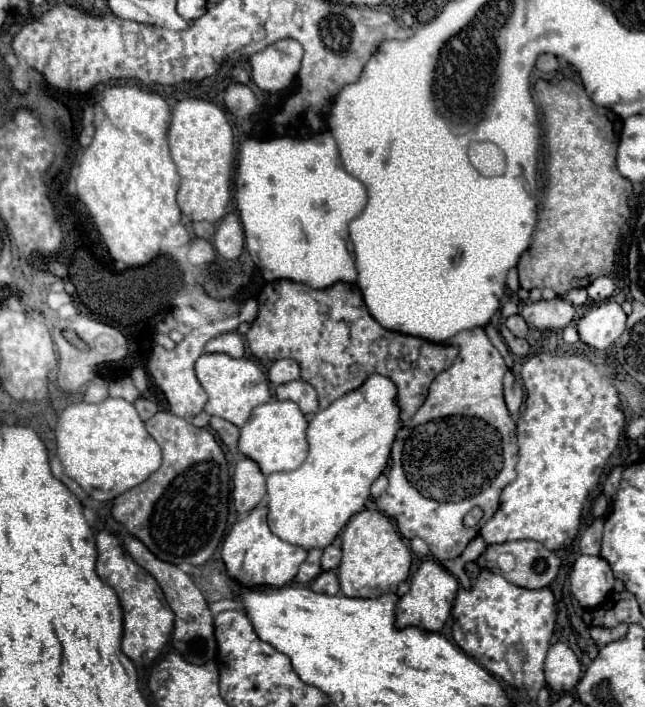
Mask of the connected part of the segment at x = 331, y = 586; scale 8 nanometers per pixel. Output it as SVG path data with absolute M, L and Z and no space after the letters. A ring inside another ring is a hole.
M323 571L313 583L311 589L317 593L327 593L327 595L337 595L339 593L339 579L335 571Z

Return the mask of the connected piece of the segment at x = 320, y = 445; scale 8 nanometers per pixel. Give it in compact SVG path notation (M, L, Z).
M377 373L327 409L317 411L307 427L309 455L305 463L295 471L267 475L269 529L283 541L305 549L329 547L349 517L363 509L369 487L387 469L399 413L395 383Z

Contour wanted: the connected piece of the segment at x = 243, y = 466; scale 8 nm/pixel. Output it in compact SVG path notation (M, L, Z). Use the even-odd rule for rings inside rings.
M249 457L239 459L233 475L235 509L239 513L247 513L263 499L265 499L265 475L261 473L259 465Z

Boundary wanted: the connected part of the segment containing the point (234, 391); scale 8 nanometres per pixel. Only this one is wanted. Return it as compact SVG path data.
M203 353L195 361L195 373L197 373L197 379L199 379L201 387L209 395L205 411L209 415L227 419L237 427L241 427L247 421L253 407L263 405L271 399L267 377L259 369L259 365L251 359L245 359L245 357L243 359L231 359L223 353Z

